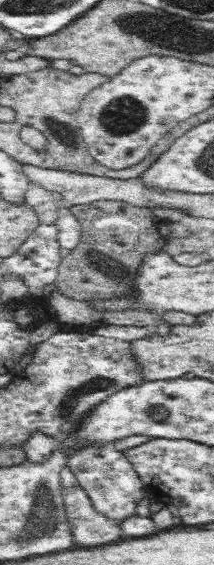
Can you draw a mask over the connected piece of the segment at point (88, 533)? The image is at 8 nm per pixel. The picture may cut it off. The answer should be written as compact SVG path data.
M64 466L61 472L63 505L73 542L84 546L100 546L124 536L118 520L96 510L87 492L77 484L74 473Z

